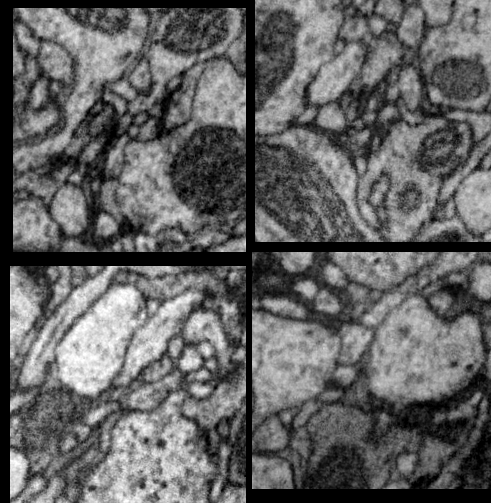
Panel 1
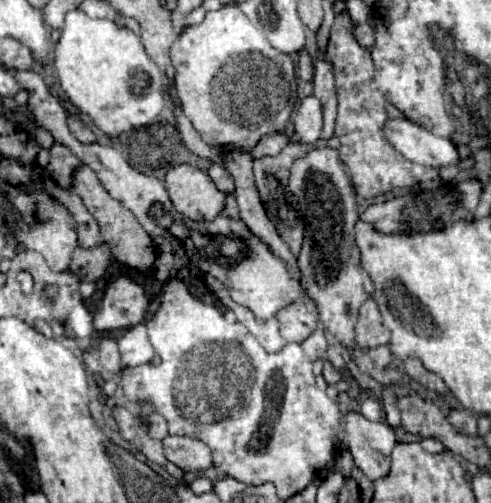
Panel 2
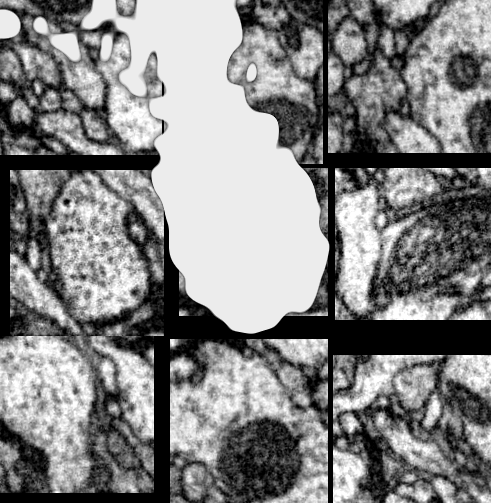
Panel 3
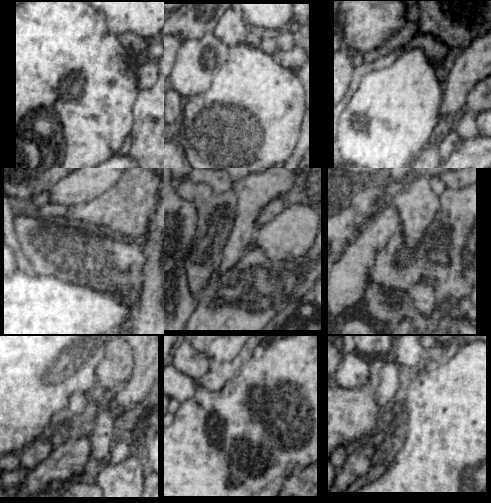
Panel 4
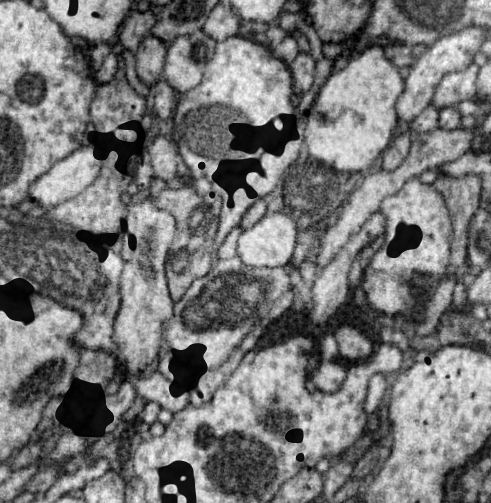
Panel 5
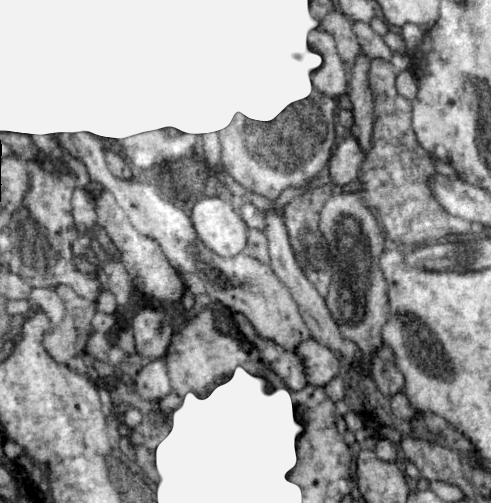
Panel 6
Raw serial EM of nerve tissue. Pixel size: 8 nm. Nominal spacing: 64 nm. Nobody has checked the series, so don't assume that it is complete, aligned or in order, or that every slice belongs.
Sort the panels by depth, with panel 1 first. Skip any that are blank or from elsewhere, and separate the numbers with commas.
1, 3, 5, 4, 2, 6

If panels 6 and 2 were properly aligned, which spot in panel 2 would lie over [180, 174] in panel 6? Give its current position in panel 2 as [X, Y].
[147, 139]

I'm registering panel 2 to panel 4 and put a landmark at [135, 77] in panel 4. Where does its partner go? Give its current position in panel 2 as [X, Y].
[372, 32]

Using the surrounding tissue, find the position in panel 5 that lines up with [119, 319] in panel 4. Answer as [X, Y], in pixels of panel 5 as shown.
[92, 323]

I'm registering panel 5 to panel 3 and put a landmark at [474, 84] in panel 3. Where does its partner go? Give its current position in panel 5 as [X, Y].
[22, 105]

